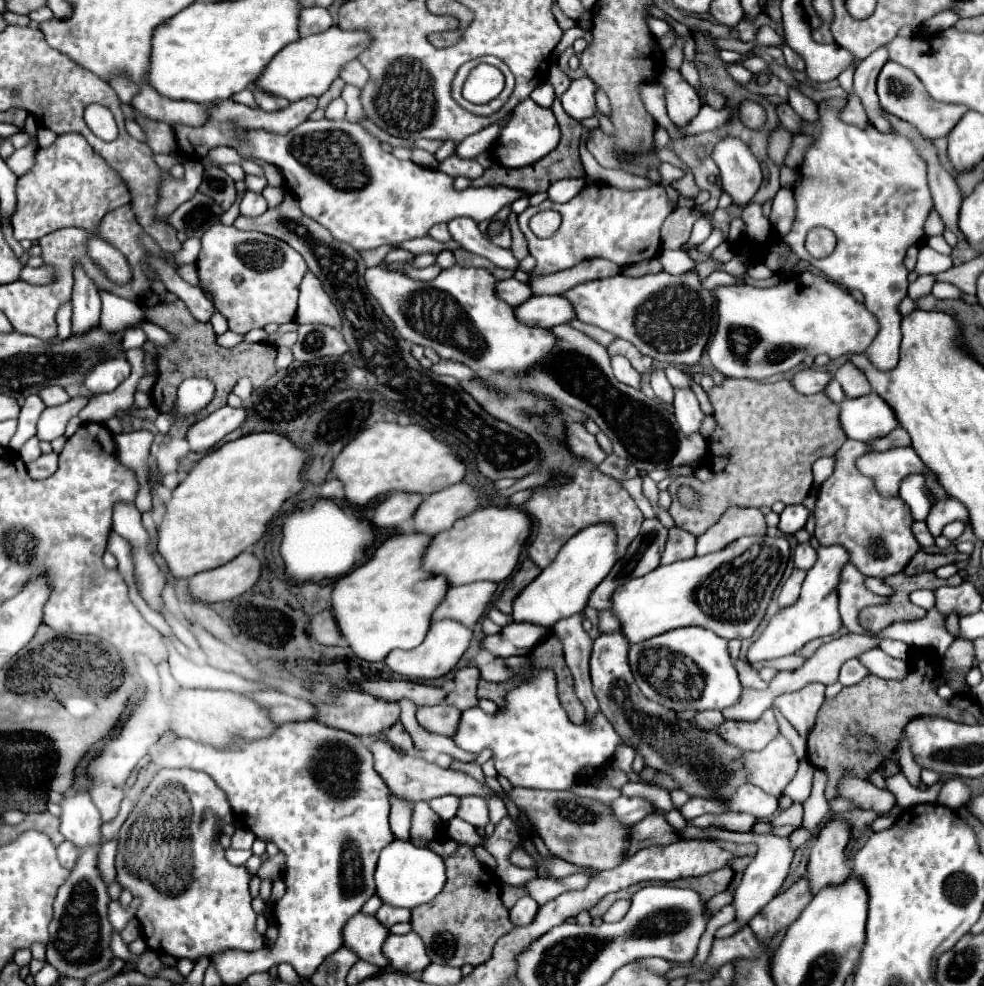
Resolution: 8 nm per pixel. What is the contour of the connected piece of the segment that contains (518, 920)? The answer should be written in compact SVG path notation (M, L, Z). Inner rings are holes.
M522 897L516 901L516 905L510 909L510 919L516 925L528 925L534 921L534 915L538 911L538 905L532 897Z

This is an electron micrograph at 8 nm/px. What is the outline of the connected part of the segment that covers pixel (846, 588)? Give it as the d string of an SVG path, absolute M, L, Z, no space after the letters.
M848 563L844 567L842 579L840 579L840 587L838 587L838 595L840 595L840 615L842 615L842 623L848 629L848 633L876 638L874 633L860 626L858 615L864 607L888 603L888 597L882 597L882 595L872 593L864 585L864 579L866 577L852 563Z

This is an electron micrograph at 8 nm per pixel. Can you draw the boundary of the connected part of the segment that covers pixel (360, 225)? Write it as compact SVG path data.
M308 119L288 135L238 131L232 147L244 157L256 157L276 165L288 191L298 197L302 213L324 225L334 239L350 243L356 251L426 237L432 225L456 217L470 217L482 223L516 199L528 197L508 187L468 187L458 191L450 175L396 159L362 125L346 119Z

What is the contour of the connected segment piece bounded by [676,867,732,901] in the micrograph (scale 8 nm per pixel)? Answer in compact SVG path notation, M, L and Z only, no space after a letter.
M726 867L726 869L720 869L720 871L714 871L714 873L708 873L708 875L702 875L702 877L690 877L690 879L678 879L676 885L678 887L688 887L688 889L694 889L698 891L700 899L702 901L708 901L710 897L714 897L716 893L722 893L728 883L732 881L732 869Z

